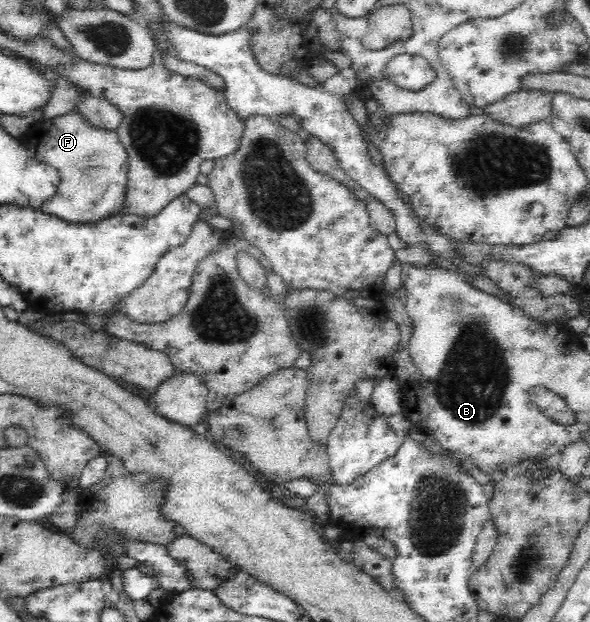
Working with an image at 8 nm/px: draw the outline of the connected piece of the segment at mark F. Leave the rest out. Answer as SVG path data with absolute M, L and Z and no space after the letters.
M76 113L43 119L18 138L29 154L57 168L59 183L54 195L39 210L74 224L90 224L122 210L125 203L128 156L117 131L94 129Z

